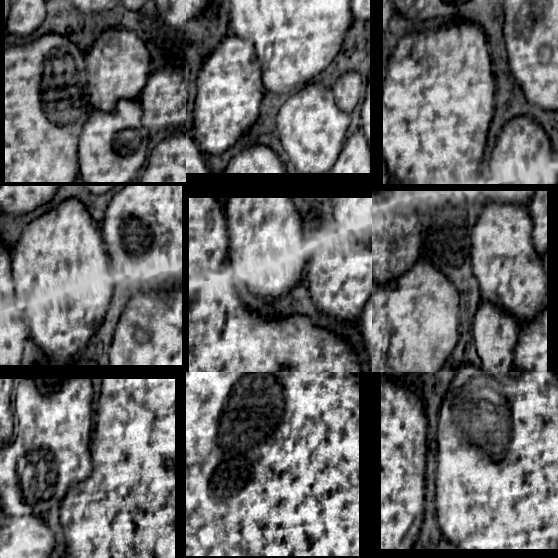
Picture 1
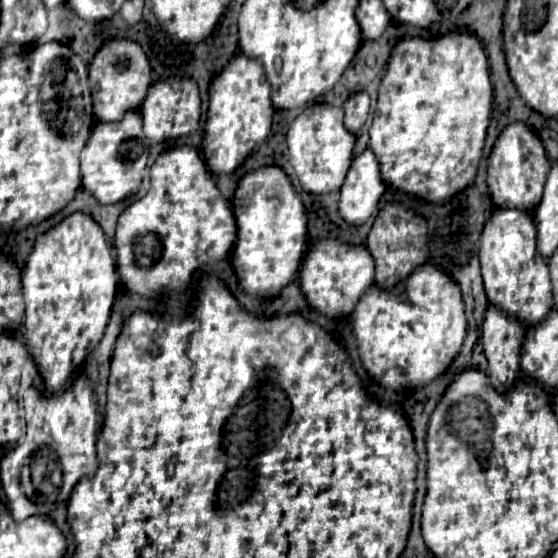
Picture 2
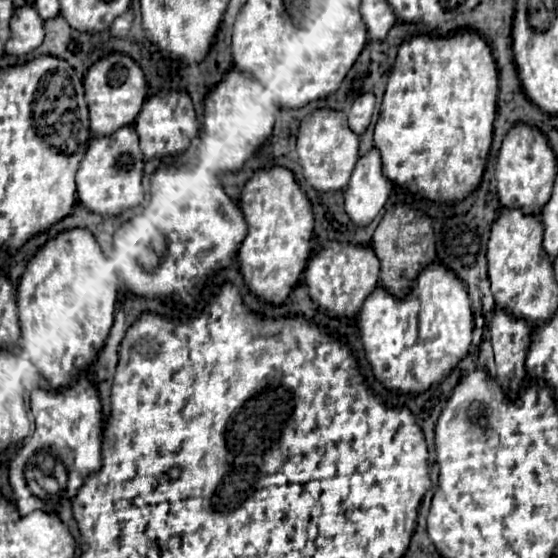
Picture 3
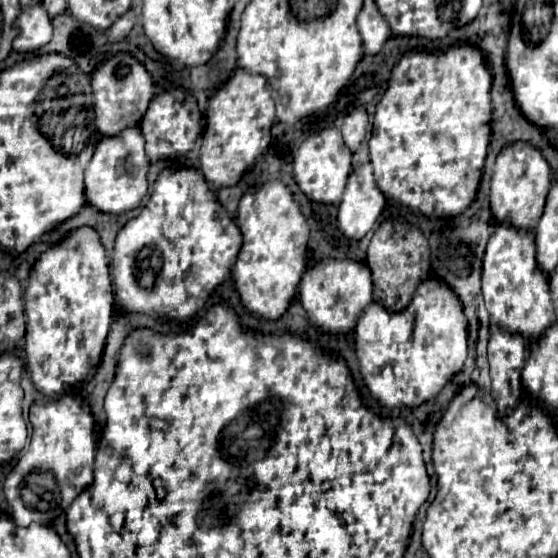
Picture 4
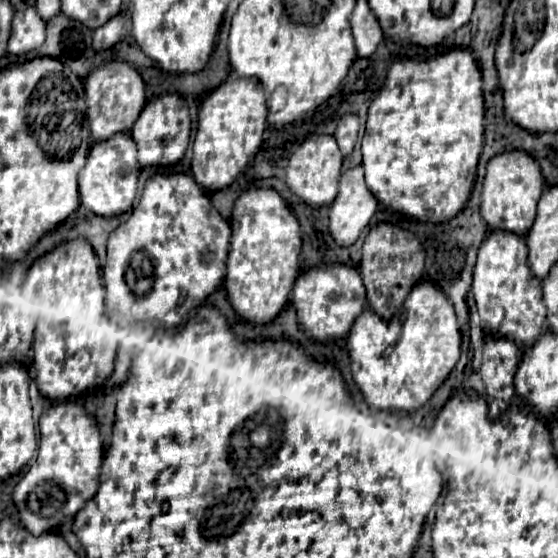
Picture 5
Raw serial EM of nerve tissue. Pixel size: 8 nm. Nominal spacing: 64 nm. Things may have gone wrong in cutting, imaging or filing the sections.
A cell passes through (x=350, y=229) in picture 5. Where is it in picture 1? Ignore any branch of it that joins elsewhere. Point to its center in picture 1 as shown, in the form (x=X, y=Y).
(x=356, y=203)

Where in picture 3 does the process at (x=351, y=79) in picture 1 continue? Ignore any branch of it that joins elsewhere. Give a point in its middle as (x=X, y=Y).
(x=360, y=118)

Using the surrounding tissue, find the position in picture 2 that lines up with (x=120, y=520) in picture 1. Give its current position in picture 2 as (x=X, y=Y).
(x=126, y=515)

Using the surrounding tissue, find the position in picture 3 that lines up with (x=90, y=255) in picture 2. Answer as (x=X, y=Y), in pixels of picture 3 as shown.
(x=87, y=264)

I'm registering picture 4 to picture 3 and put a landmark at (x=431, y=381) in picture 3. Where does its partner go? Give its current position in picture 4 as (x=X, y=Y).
(x=425, y=388)

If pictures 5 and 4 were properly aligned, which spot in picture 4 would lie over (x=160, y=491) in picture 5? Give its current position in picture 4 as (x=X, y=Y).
(x=152, y=488)

